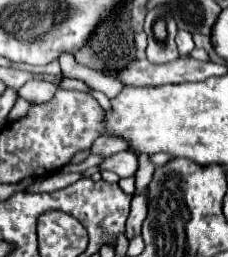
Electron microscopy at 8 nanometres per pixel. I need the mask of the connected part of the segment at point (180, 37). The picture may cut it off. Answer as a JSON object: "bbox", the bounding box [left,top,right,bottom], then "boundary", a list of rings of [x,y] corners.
{"bbox":[176,31,194,55],"boundary":[[[178,31],[176,43],[178,43],[178,51],[182,55],[190,55],[192,49],[194,49],[194,41],[192,41],[192,35],[188,31]]]}

